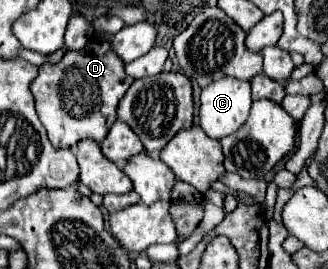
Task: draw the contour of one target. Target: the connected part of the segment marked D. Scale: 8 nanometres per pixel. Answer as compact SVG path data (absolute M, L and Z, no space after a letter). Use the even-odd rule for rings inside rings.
M92 36L82 50L66 50L58 64L40 66L40 74L32 80L30 90L50 144L54 148L72 148L82 138L90 138L100 144L116 122L116 106L132 82L134 78L126 76L124 62L112 52L110 42L98 36Z

